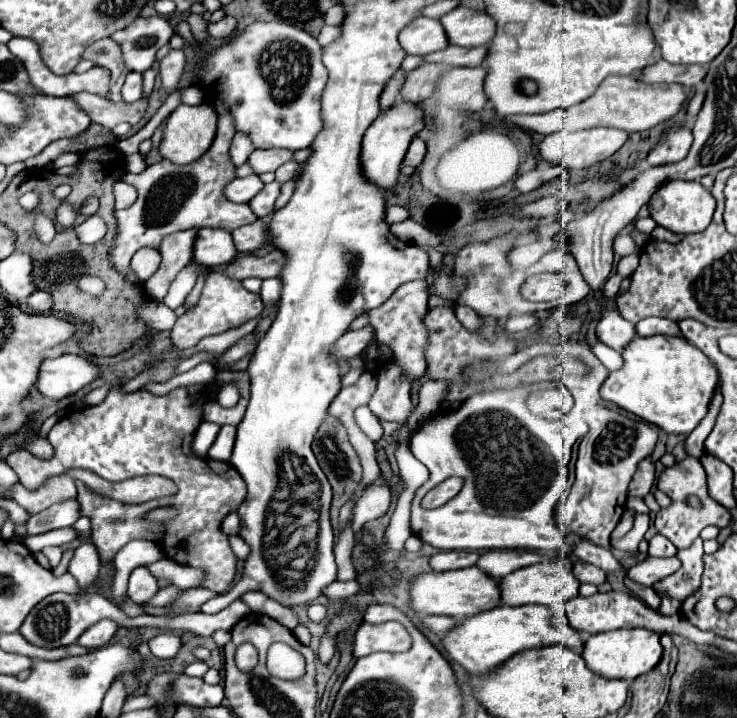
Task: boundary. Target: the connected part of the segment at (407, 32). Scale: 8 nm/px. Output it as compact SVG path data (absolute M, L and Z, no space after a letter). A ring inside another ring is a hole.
M424 16L412 20L412 24L408 24L408 28L400 32L400 44L408 54L418 56L426 56L430 52L438 52L450 46L440 20Z

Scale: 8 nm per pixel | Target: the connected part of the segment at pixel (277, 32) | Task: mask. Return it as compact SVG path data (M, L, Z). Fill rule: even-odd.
M276 22L250 24L244 34L234 36L226 46L216 50L200 70L200 86L212 96L220 96L224 100L224 104L234 114L236 130L246 132L256 148L308 148L316 134L322 130L320 96L326 80L328 70L322 64L322 46L318 40L292 24ZM274 42L288 42L290 62L284 62L284 48ZM264 76L268 80L264 80Z

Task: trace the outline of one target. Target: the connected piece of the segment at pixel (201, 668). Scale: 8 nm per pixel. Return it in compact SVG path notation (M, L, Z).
M196 660L196 662L192 662L192 664L188 664L188 666L184 668L184 674L188 674L188 676L196 676L196 678L202 678L202 676L206 674L206 670L208 670L208 664Z

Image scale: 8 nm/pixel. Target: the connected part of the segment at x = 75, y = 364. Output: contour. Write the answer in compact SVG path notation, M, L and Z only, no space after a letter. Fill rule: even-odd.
M64 354L44 360L36 388L44 396L60 400L92 384L98 376L100 368L94 362L76 354Z

